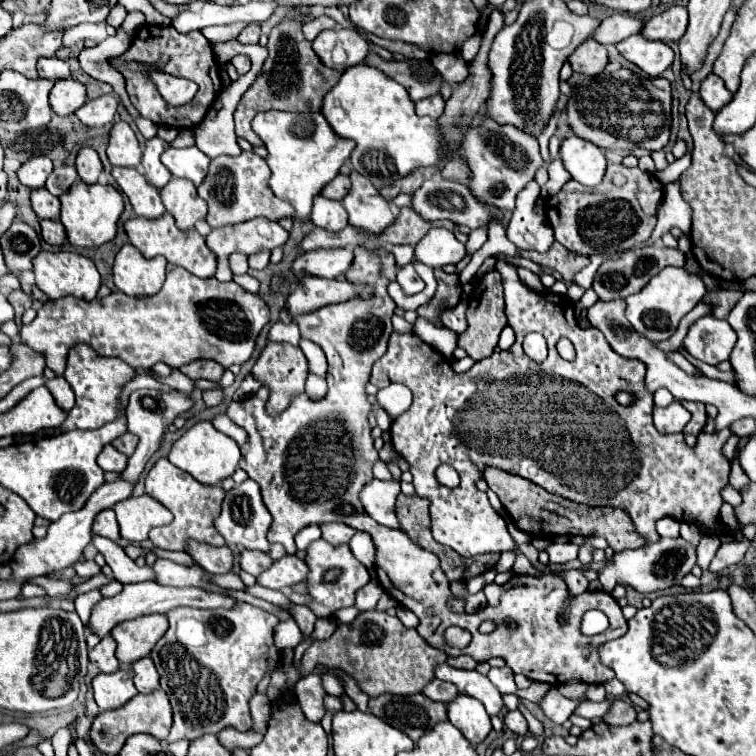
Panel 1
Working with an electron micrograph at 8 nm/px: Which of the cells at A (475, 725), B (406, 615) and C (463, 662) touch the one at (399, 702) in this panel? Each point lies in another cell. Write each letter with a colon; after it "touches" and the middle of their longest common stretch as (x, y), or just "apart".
A: touches (447, 712)
B: apart
C: apart

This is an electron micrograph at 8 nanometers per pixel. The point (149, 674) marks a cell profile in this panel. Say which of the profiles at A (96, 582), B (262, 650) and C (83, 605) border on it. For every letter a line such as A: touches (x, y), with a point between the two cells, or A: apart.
A: apart
B: touches (156, 671)
C: apart

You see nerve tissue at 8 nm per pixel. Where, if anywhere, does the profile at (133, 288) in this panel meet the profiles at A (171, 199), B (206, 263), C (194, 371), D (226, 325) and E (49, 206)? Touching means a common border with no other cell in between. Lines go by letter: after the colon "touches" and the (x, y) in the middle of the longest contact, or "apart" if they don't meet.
A: apart
B: touches (149, 257)
C: apart
D: touches (145, 295)
E: apart

